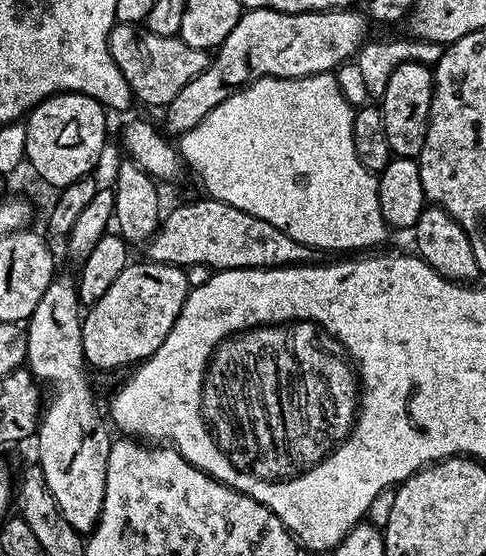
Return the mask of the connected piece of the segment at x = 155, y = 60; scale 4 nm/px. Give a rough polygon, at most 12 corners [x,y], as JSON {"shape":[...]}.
{"shape":[[116,23],[111,58],[134,97],[167,106],[211,56]]}

